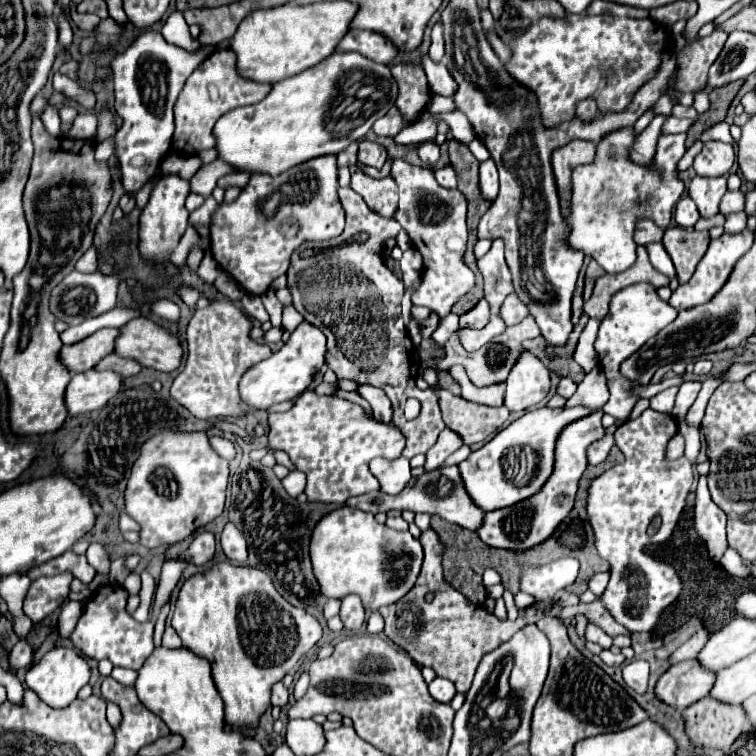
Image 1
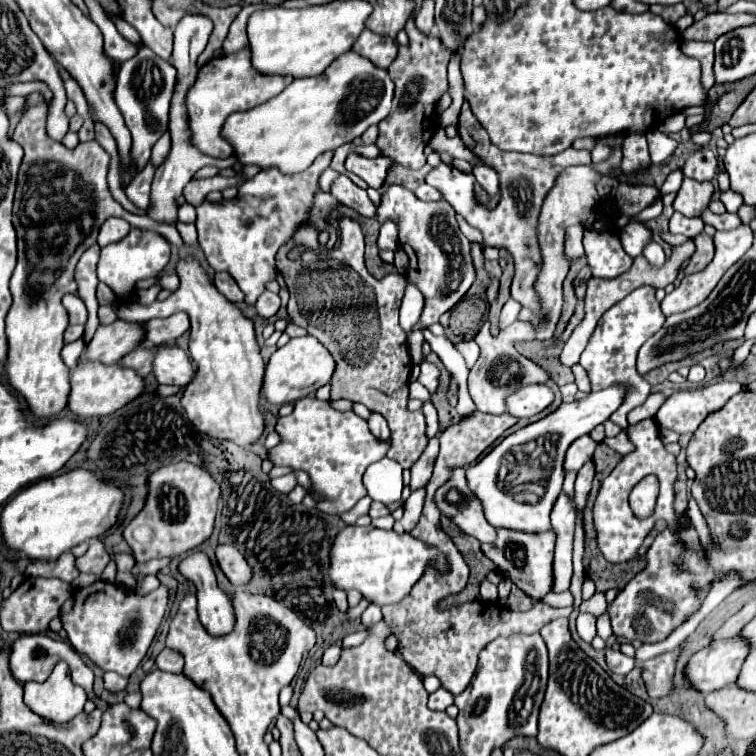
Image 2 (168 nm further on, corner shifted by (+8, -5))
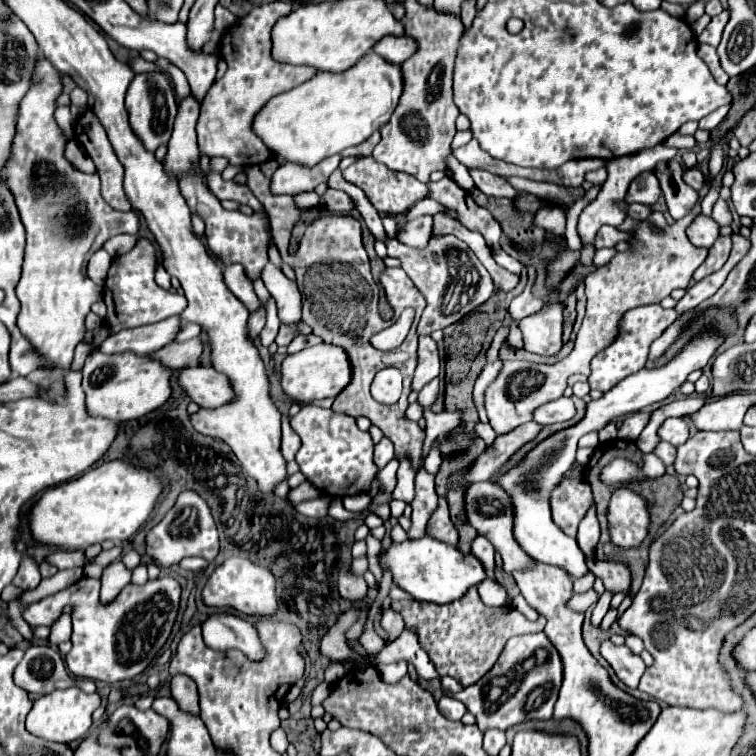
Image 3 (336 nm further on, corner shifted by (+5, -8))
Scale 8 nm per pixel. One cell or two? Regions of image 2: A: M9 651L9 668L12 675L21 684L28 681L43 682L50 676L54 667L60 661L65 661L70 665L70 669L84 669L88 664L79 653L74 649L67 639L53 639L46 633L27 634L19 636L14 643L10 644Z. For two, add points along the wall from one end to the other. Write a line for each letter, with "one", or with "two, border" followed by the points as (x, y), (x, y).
A: one

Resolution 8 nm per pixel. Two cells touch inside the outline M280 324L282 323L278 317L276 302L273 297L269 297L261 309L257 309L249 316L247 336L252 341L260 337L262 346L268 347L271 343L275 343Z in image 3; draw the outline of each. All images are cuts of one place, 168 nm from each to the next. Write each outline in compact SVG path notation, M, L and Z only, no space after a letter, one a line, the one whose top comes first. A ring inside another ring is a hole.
M269 297L263 307L266 308L266 322L265 327L260 332L260 343L262 346L268 347L271 343L275 343L275 336L277 336L279 325L282 323L279 320L276 302L274 302L273 297Z
M261 307L261 309L257 309L255 313L252 313L248 319L247 326L247 336L252 341L254 341L257 337L260 337L260 332L265 327L266 322L266 308Z

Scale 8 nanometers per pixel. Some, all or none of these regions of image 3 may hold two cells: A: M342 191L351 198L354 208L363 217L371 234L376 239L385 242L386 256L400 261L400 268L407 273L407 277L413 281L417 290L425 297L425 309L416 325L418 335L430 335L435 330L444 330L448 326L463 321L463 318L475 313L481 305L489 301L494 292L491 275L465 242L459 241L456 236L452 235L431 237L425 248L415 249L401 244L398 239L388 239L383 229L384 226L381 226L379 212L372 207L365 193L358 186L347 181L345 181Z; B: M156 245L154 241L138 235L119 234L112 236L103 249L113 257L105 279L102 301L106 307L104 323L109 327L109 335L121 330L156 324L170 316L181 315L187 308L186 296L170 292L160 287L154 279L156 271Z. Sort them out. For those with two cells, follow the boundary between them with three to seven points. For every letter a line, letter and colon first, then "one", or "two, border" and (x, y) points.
A: one
B: two, border (138, 237), (132, 248), (113, 257)

